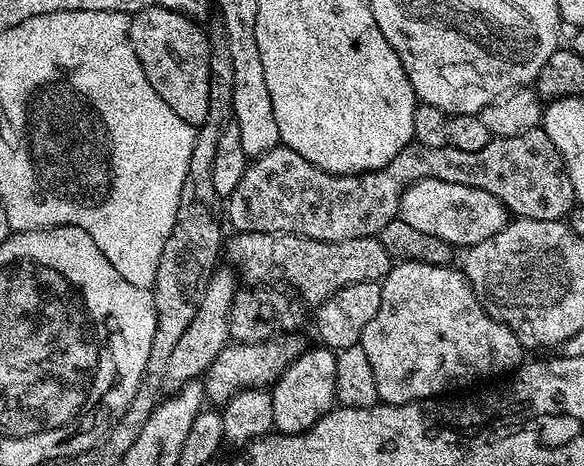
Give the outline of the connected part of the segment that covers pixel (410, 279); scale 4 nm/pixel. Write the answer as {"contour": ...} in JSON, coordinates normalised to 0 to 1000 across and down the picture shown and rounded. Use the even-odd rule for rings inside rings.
{"contour":[[[685,560],[651,607],[654,655],[647,655],[647,672],[640,672],[634,697],[627,697],[615,738],[627,749],[627,768],[640,790],[640,820],[647,826],[652,867],[695,869],[721,856],[743,856],[762,841],[779,841],[774,839],[779,830],[815,822],[827,805],[868,807],[892,785],[899,745],[872,702],[832,672],[793,579],[781,575],[779,582],[777,575],[774,569],[752,573]]]}

